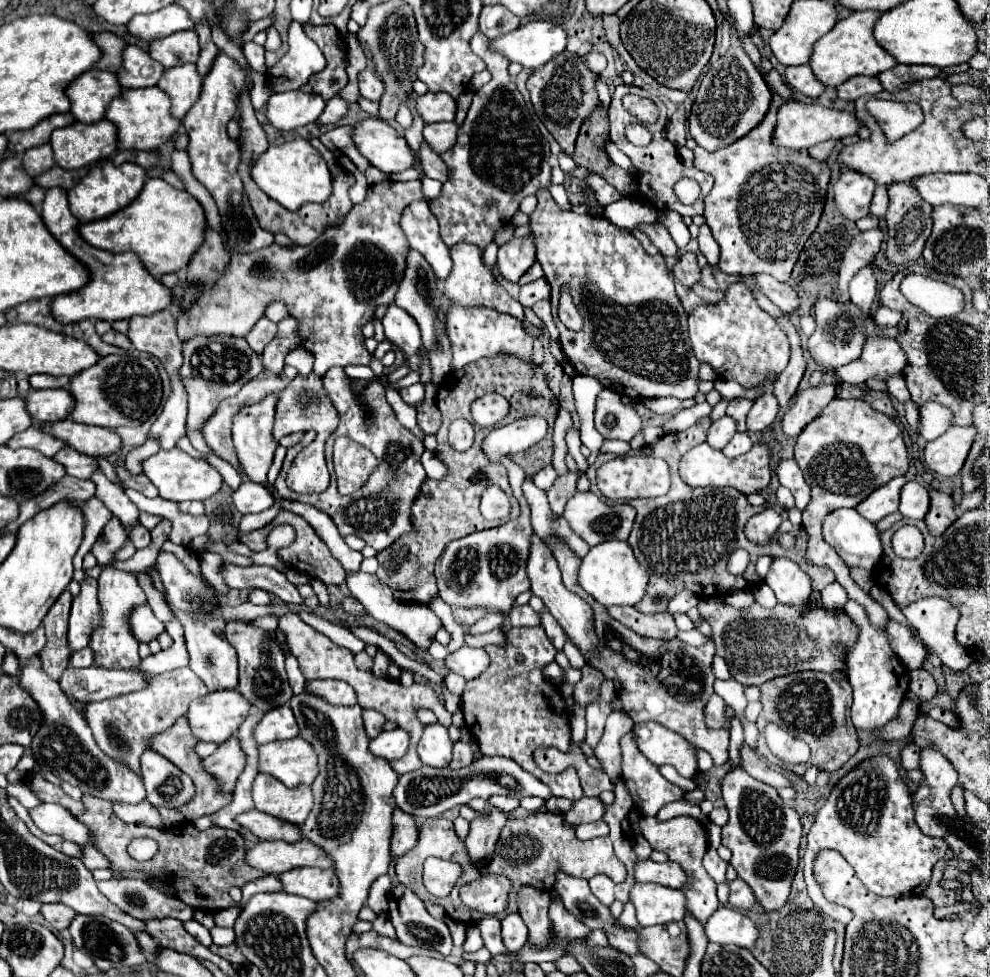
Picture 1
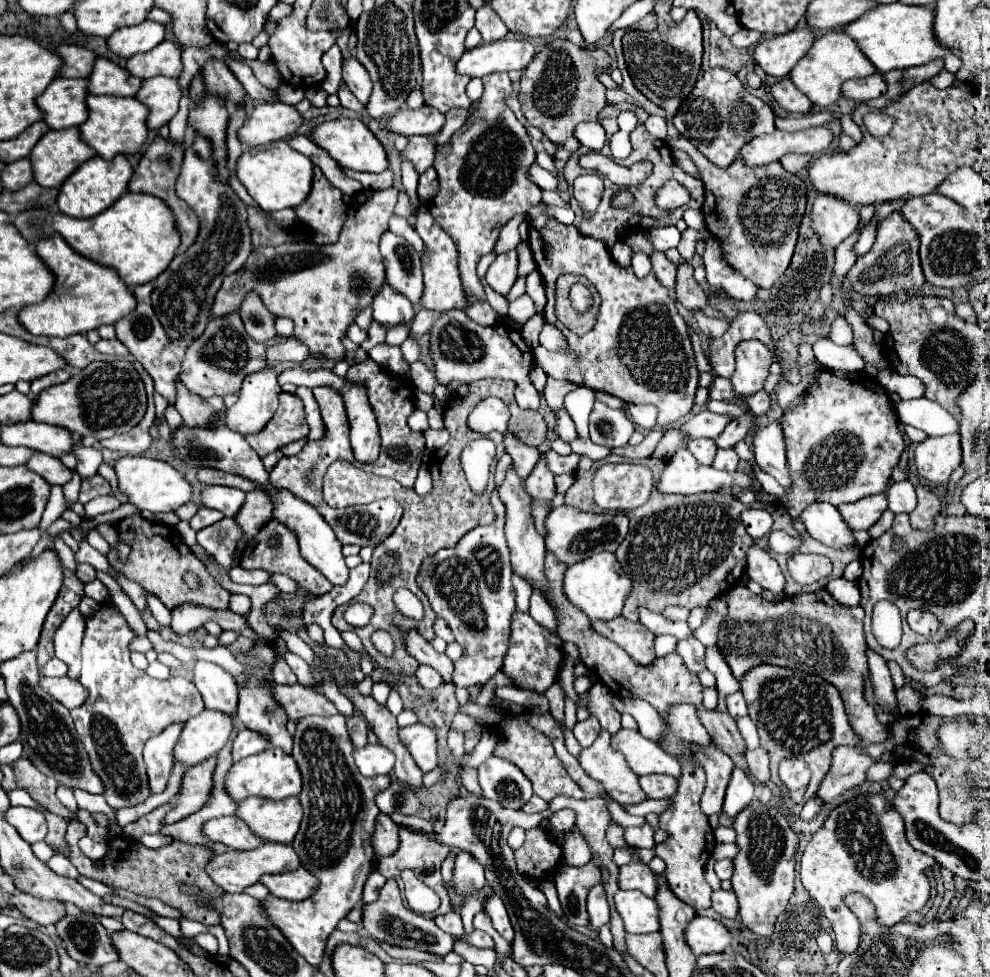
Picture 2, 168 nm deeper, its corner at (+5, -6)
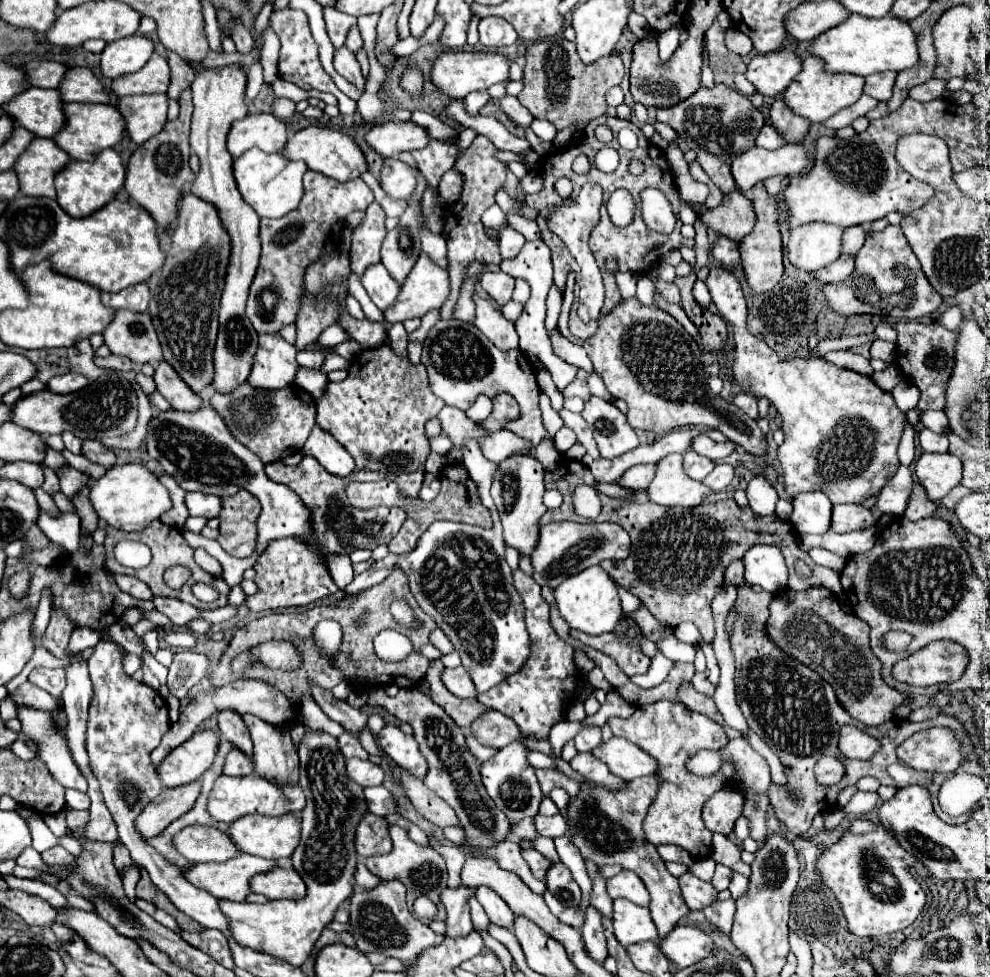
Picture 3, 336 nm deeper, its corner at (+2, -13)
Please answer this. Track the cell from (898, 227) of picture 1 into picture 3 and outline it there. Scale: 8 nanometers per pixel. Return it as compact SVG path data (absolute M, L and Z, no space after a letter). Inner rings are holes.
M895 225L877 233L867 233L865 245L855 257L855 271L849 279L827 283L821 287L821 293L825 295L831 311L841 317L889 315L893 319L925 319L943 303L943 297L929 287L919 259L907 243L901 227Z

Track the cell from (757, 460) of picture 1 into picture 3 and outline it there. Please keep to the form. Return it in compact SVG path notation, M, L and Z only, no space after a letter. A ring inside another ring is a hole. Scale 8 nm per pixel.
M667 455L655 467L655 477L645 489L649 499L663 507L695 507L711 493L701 481L689 479L681 467L683 455Z

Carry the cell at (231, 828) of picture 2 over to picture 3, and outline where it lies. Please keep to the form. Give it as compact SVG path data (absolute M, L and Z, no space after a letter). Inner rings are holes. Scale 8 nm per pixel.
M193 825L181 829L173 837L173 847L189 863L209 863L209 861L227 861L239 855L239 849L229 839L227 833L221 833L215 827Z

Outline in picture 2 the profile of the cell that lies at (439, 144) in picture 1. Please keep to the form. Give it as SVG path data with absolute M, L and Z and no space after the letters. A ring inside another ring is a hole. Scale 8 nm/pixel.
M410 136L410 142L406 150L402 152L402 158L408 158L414 162L418 172L424 172L432 166L436 156L436 144L432 144L430 136Z

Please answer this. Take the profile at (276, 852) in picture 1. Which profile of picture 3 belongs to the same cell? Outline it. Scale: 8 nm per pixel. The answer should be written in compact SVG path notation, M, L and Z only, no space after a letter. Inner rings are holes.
M239 853L233 859L223 863L197 863L183 871L183 877L189 879L199 889L209 891L217 899L243 901L249 893L249 881L257 873L271 871L275 861L259 859L255 855Z

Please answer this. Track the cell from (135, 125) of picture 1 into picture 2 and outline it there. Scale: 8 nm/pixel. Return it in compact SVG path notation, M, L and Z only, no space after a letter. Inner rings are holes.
M88 96L88 120L80 126L84 142L88 142L100 158L112 160L116 154L138 154L148 138L148 106L140 104L134 98L116 98L116 96Z

